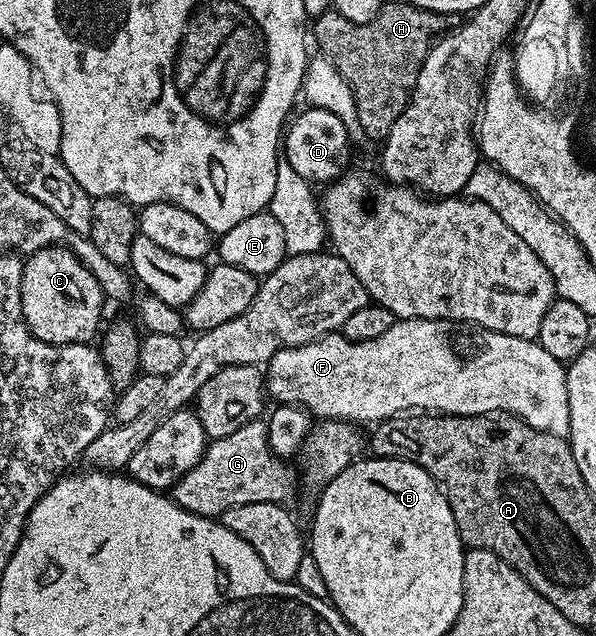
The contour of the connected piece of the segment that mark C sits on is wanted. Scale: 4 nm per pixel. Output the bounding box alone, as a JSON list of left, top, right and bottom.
[22,245,104,343]

